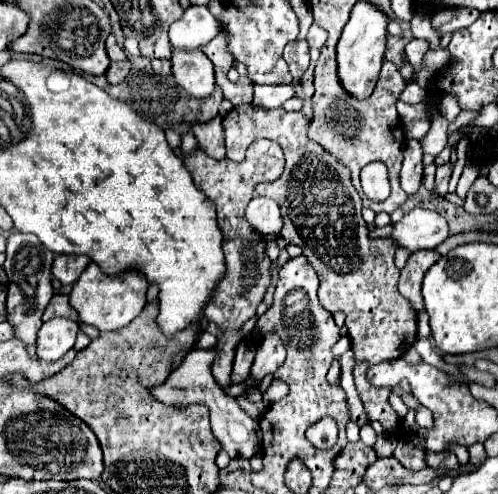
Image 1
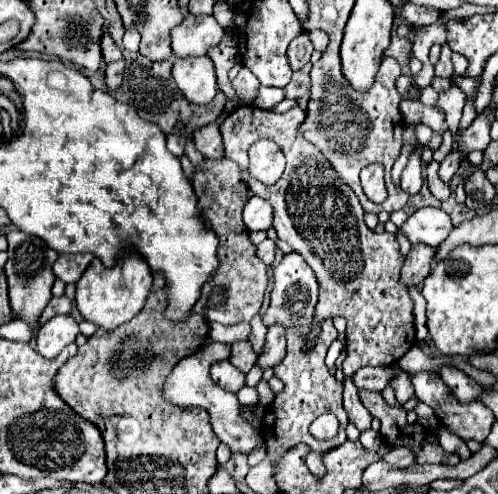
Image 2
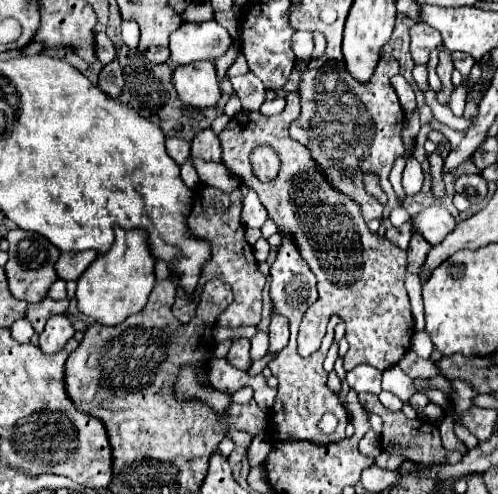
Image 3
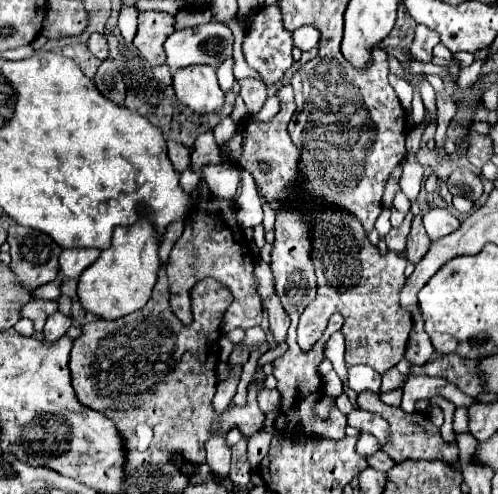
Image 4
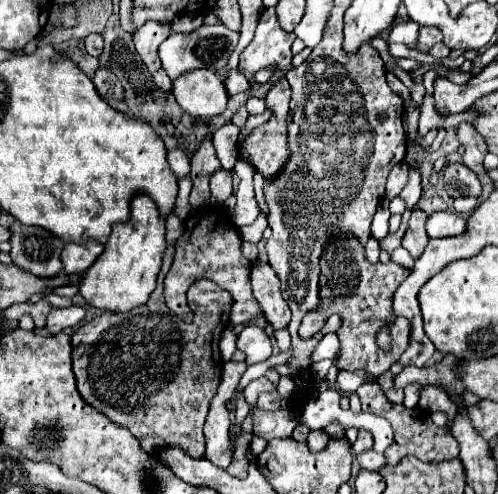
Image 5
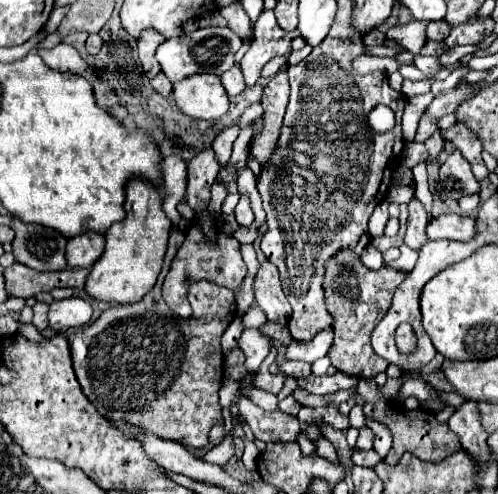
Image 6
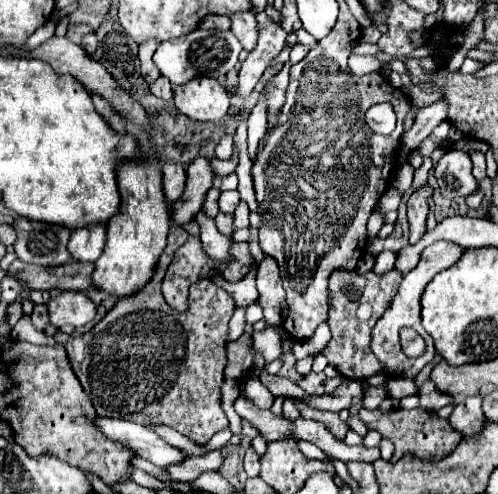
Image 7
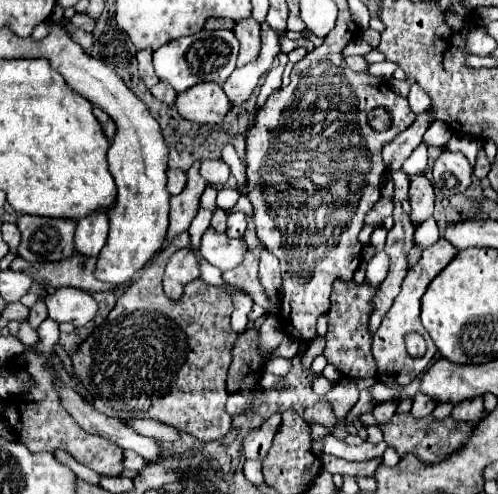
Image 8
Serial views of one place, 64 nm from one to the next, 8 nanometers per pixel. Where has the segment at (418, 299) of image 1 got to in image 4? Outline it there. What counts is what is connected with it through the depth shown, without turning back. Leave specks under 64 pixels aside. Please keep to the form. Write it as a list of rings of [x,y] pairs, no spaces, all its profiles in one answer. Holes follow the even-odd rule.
[[[414,216],[412,218],[412,230],[410,230],[408,240],[406,240],[406,256],[408,256],[408,260],[418,264],[422,260],[422,256],[428,252],[428,246],[430,246],[430,240],[428,240],[428,236],[424,232],[422,216]]]

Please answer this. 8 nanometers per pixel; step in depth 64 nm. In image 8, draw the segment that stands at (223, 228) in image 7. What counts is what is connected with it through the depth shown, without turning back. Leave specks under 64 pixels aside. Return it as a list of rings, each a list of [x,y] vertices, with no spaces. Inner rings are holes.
[[[216,208],[214,210],[214,214],[212,214],[212,222],[210,222],[210,226],[216,230],[216,232],[224,232],[226,230],[226,212],[224,210],[220,210],[220,208]]]

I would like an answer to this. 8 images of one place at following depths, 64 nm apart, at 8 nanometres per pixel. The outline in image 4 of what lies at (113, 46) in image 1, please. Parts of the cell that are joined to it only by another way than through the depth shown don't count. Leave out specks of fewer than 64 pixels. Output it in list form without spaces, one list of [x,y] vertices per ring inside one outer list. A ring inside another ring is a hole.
[[[90,34],[90,44],[88,44],[88,50],[96,56],[96,58],[100,58],[100,60],[104,60],[106,56],[108,56],[108,44],[106,44],[106,38],[102,36],[102,34]]]

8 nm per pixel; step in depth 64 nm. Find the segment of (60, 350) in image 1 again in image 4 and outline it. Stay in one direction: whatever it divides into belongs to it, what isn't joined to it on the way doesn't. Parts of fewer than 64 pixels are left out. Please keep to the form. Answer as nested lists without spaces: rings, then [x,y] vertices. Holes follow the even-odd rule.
[[[54,312],[48,316],[48,322],[44,326],[44,338],[46,340],[58,340],[66,334],[66,330],[72,326],[72,316],[66,316],[62,312]]]

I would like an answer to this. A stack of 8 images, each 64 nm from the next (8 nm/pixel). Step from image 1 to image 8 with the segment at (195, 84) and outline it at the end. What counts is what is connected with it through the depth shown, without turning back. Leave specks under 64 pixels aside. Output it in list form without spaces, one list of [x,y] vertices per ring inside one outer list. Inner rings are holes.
[[[204,82],[178,94],[176,110],[196,124],[220,124],[230,110],[230,100],[220,84]]]

